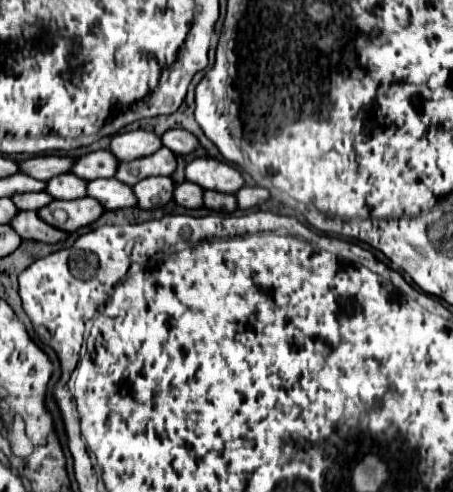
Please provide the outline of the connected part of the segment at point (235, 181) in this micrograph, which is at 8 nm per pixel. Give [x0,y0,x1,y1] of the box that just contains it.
[185,157,243,193]

